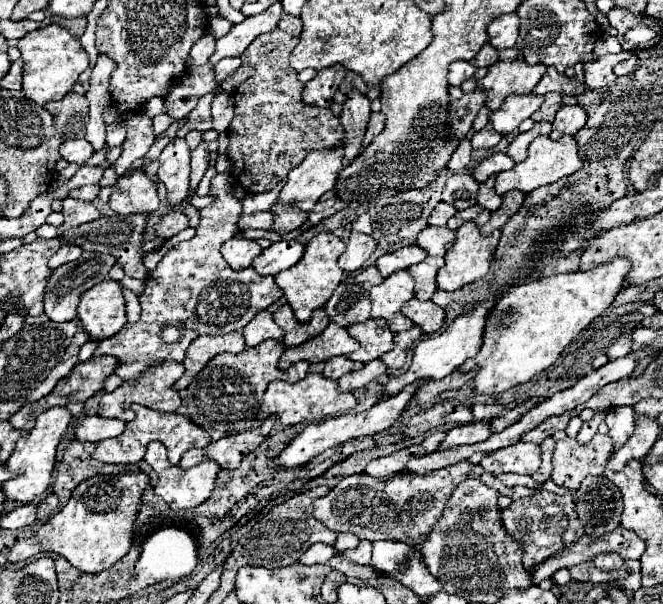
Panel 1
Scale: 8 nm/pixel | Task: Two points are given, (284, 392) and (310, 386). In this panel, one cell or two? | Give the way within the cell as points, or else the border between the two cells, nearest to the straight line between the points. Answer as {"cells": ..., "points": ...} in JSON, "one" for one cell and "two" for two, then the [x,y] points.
{"cells":"one","points":[[299,392]]}

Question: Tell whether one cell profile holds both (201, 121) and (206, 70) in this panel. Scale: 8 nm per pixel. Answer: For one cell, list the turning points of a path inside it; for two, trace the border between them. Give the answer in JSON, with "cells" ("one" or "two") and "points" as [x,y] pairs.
{"cells":"two","points":[[184,120],[195,109],[199,99],[212,93],[218,86]]}

